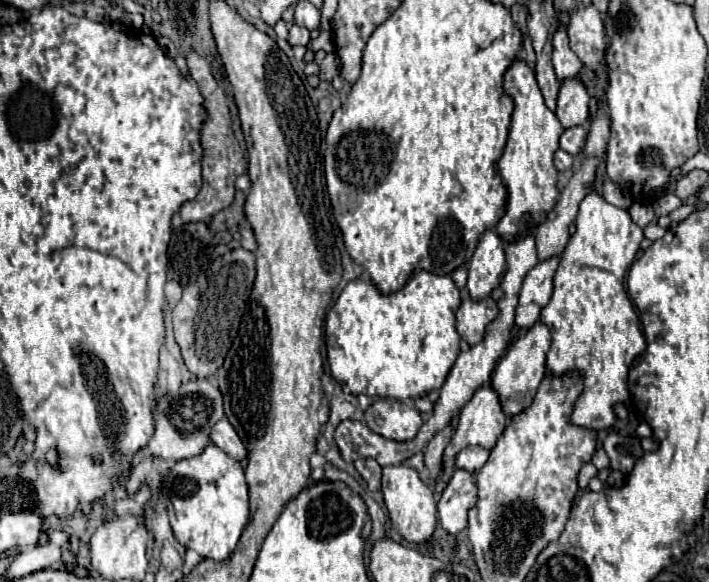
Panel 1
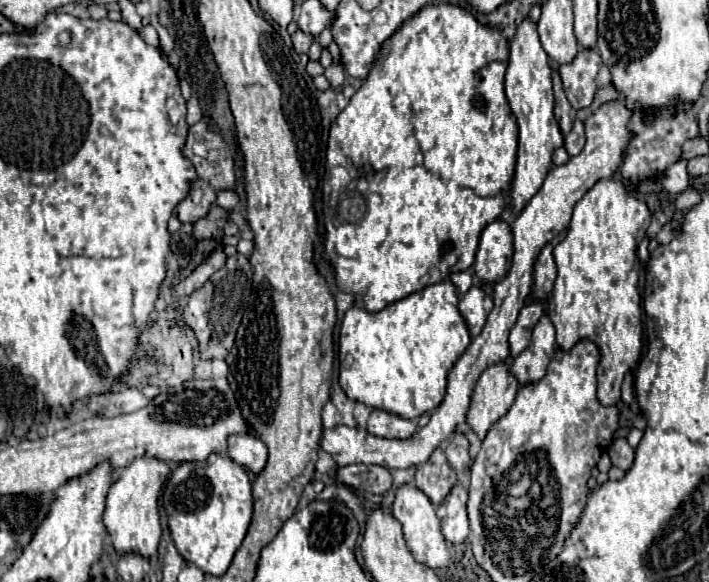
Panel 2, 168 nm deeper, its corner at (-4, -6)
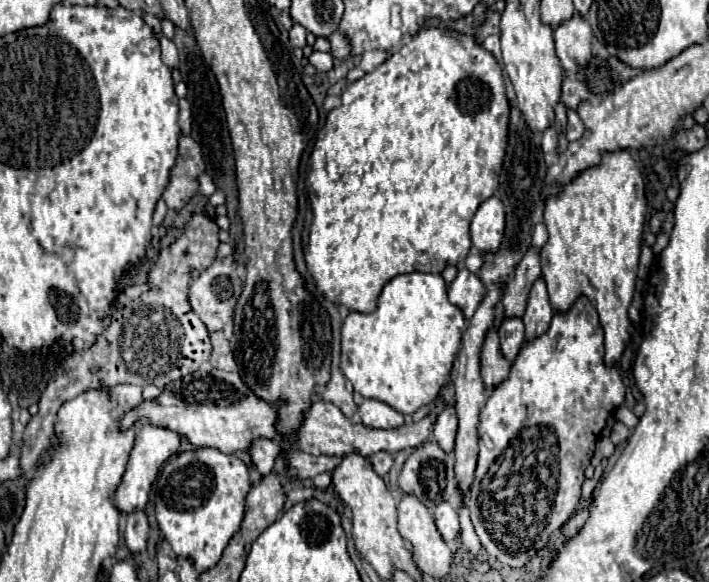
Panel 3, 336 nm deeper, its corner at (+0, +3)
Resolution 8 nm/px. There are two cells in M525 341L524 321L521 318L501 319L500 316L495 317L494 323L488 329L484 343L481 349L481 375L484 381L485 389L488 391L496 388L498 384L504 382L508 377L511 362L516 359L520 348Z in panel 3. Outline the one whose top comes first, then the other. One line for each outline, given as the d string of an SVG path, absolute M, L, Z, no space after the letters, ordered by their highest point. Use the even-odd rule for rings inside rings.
M500 316L495 317L481 349L481 375L485 389L488 391L504 382L510 371L511 363L504 358L499 341L498 329L500 329L502 322L503 319Z
M521 318L503 320L498 329L501 352L508 362L513 362L525 341L524 321Z

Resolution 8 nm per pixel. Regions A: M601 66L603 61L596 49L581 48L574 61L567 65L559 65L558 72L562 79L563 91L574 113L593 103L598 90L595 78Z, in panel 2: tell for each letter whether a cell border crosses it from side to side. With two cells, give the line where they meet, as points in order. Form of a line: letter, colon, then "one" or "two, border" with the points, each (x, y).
A: one

